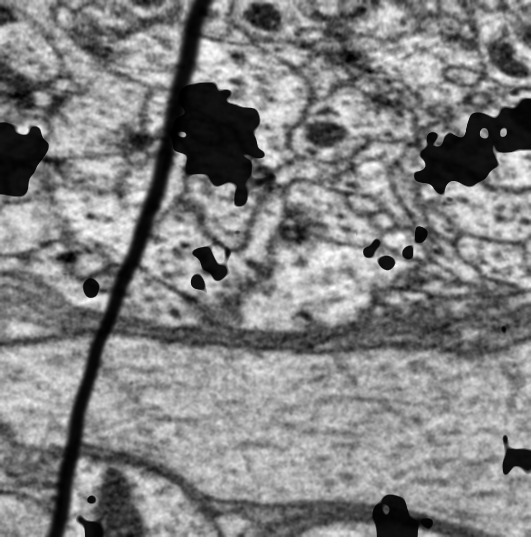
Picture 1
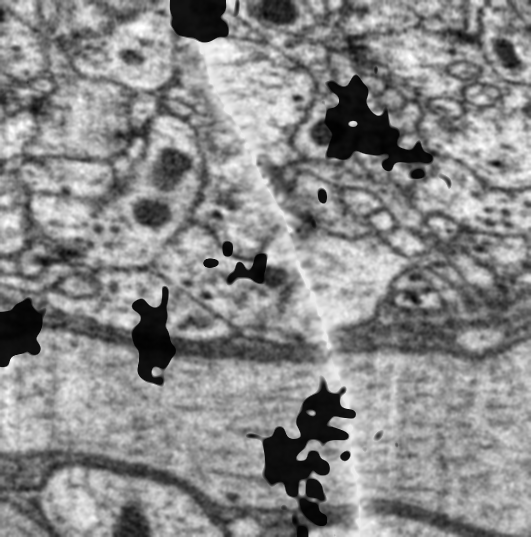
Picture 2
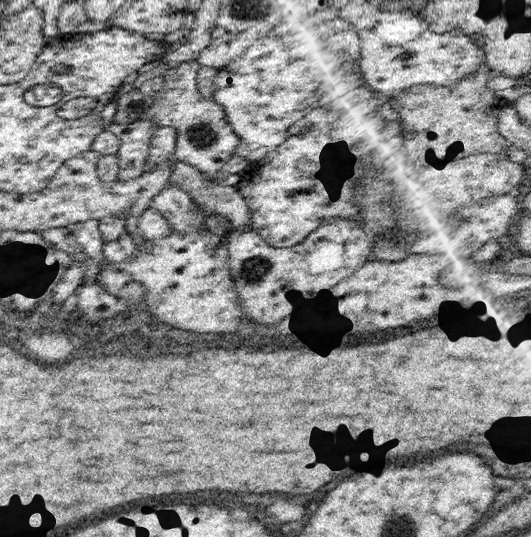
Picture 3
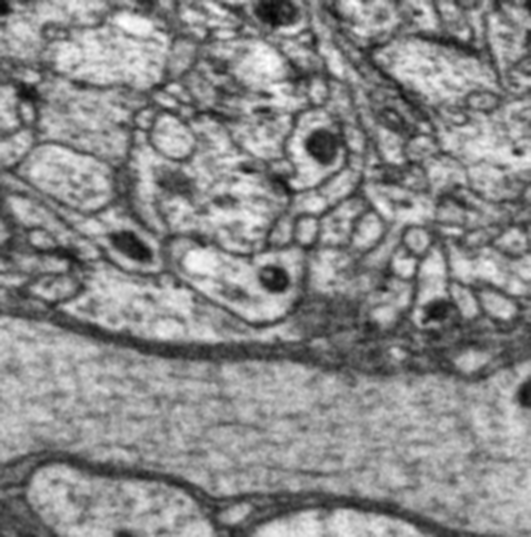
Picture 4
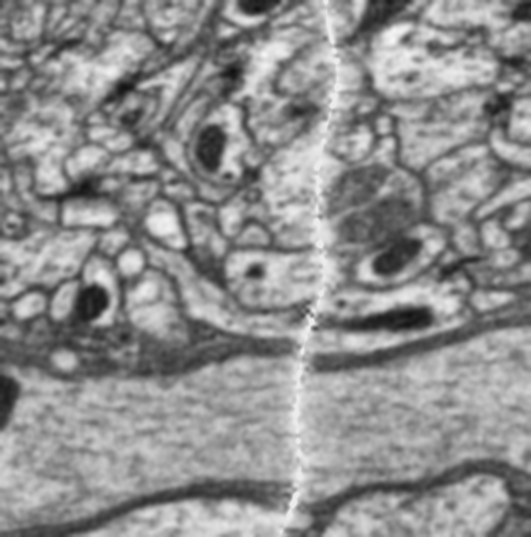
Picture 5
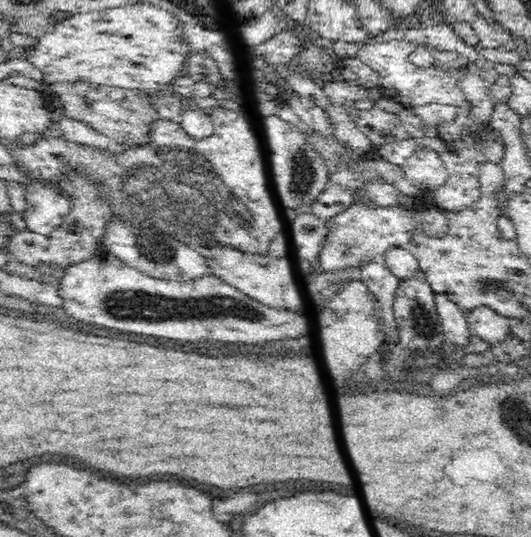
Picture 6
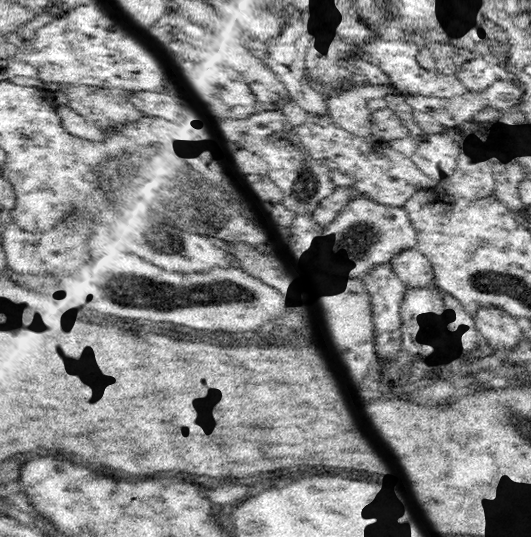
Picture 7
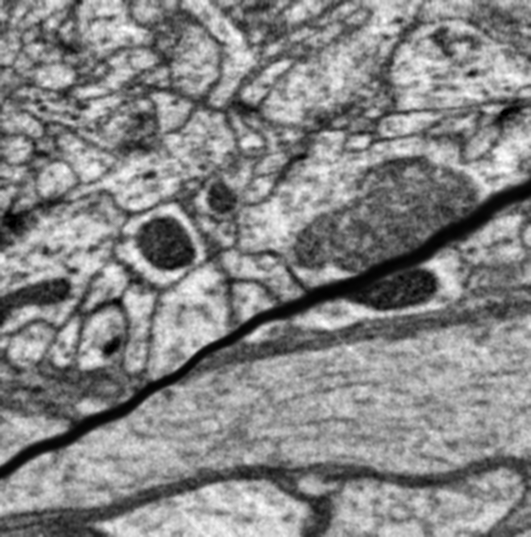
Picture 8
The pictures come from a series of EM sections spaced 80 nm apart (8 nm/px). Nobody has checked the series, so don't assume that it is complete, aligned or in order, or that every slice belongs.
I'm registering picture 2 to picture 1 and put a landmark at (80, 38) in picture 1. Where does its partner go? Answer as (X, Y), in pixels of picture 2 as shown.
(67, 40)

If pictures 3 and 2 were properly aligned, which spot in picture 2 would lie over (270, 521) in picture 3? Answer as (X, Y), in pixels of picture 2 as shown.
(258, 533)

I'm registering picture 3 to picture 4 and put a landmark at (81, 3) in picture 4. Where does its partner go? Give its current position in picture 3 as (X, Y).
(453, 9)

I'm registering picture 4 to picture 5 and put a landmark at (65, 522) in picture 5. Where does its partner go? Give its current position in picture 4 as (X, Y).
(466, 529)

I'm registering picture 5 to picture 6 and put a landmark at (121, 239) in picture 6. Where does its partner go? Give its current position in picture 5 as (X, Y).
(426, 252)

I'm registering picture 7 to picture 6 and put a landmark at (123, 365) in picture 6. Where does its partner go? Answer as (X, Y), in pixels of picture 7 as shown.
(129, 354)

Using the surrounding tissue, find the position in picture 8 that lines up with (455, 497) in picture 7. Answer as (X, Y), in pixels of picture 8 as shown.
(53, 477)

